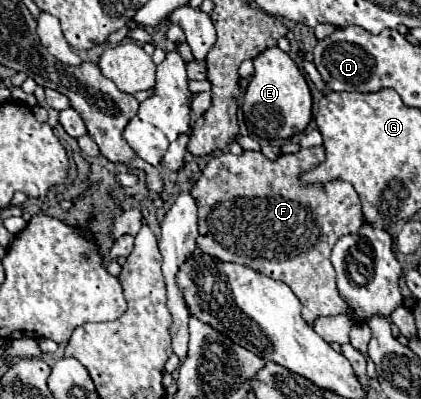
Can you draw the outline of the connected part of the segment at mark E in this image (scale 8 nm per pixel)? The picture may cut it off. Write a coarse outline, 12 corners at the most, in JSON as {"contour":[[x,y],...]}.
{"contour":[[277,46],[243,98],[249,132],[285,140],[311,122],[311,92]]}

